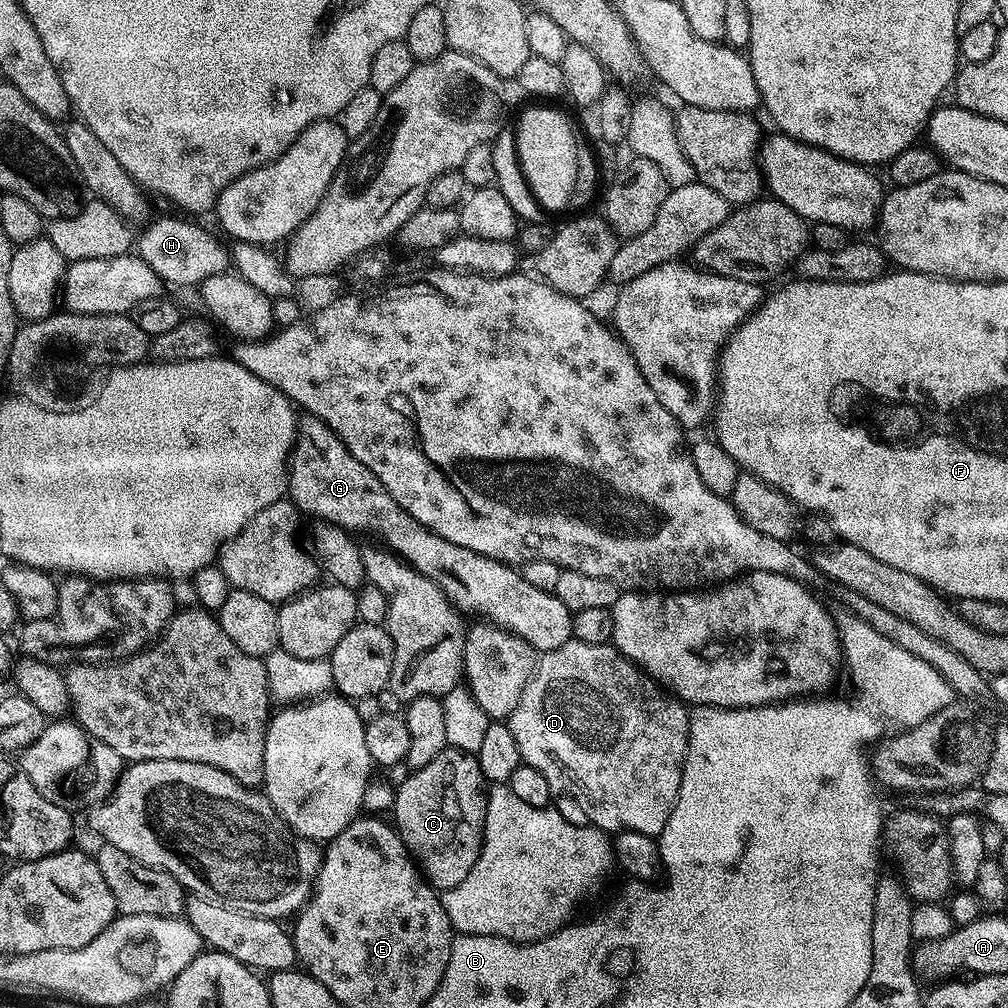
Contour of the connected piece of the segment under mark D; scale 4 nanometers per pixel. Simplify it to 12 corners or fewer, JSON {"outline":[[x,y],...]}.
{"outline":[[611,643],[537,659],[521,761],[609,834],[676,809],[689,709]]}

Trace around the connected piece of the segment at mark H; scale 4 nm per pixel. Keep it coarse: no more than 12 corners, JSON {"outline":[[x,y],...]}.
{"outline":[[164,216],[138,255],[165,285],[199,286],[229,271],[229,245]]}

